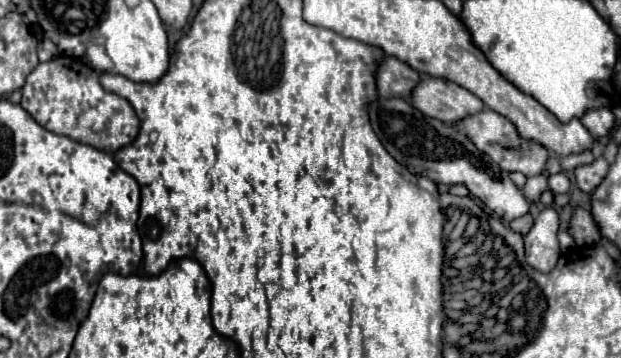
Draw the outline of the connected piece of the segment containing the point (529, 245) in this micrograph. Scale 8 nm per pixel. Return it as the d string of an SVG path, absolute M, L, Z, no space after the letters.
M546 207L534 221L534 227L524 237L526 241L526 261L542 271L548 273L554 269L560 257L560 243L558 243L558 229L560 217L552 207Z

